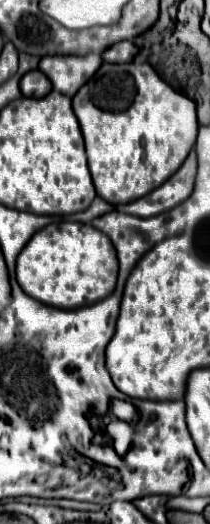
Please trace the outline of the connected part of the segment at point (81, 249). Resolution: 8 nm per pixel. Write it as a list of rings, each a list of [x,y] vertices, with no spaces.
[[[59,222],[59,224],[49,224],[41,232],[37,232],[31,242],[21,250],[17,258],[17,282],[19,286],[35,300],[55,306],[55,308],[81,308],[95,304],[103,298],[107,298],[117,284],[117,252],[111,244],[111,240],[91,224],[81,224],[81,222]]]

